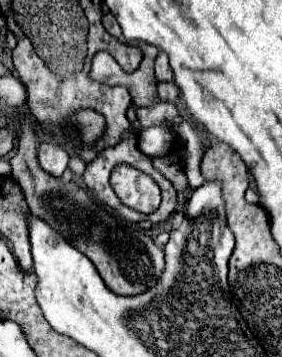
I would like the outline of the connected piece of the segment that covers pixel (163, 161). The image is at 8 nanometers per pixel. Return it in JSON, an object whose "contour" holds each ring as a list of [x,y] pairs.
{"contour":[[[178,141],[167,155],[153,157],[153,167],[173,183],[177,193],[183,193],[187,189],[189,183],[183,171],[185,167],[185,145],[183,143]]]}

